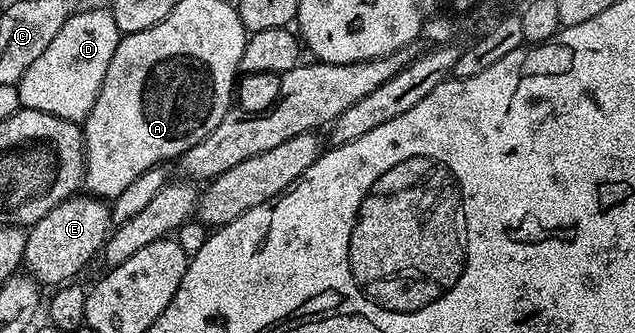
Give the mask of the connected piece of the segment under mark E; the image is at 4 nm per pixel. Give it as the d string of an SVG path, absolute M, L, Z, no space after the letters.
M71 196L56 204L39 222L29 227L24 248L25 273L43 287L57 288L67 280L74 280L89 264L90 258L99 257L112 230L110 207L101 198Z

